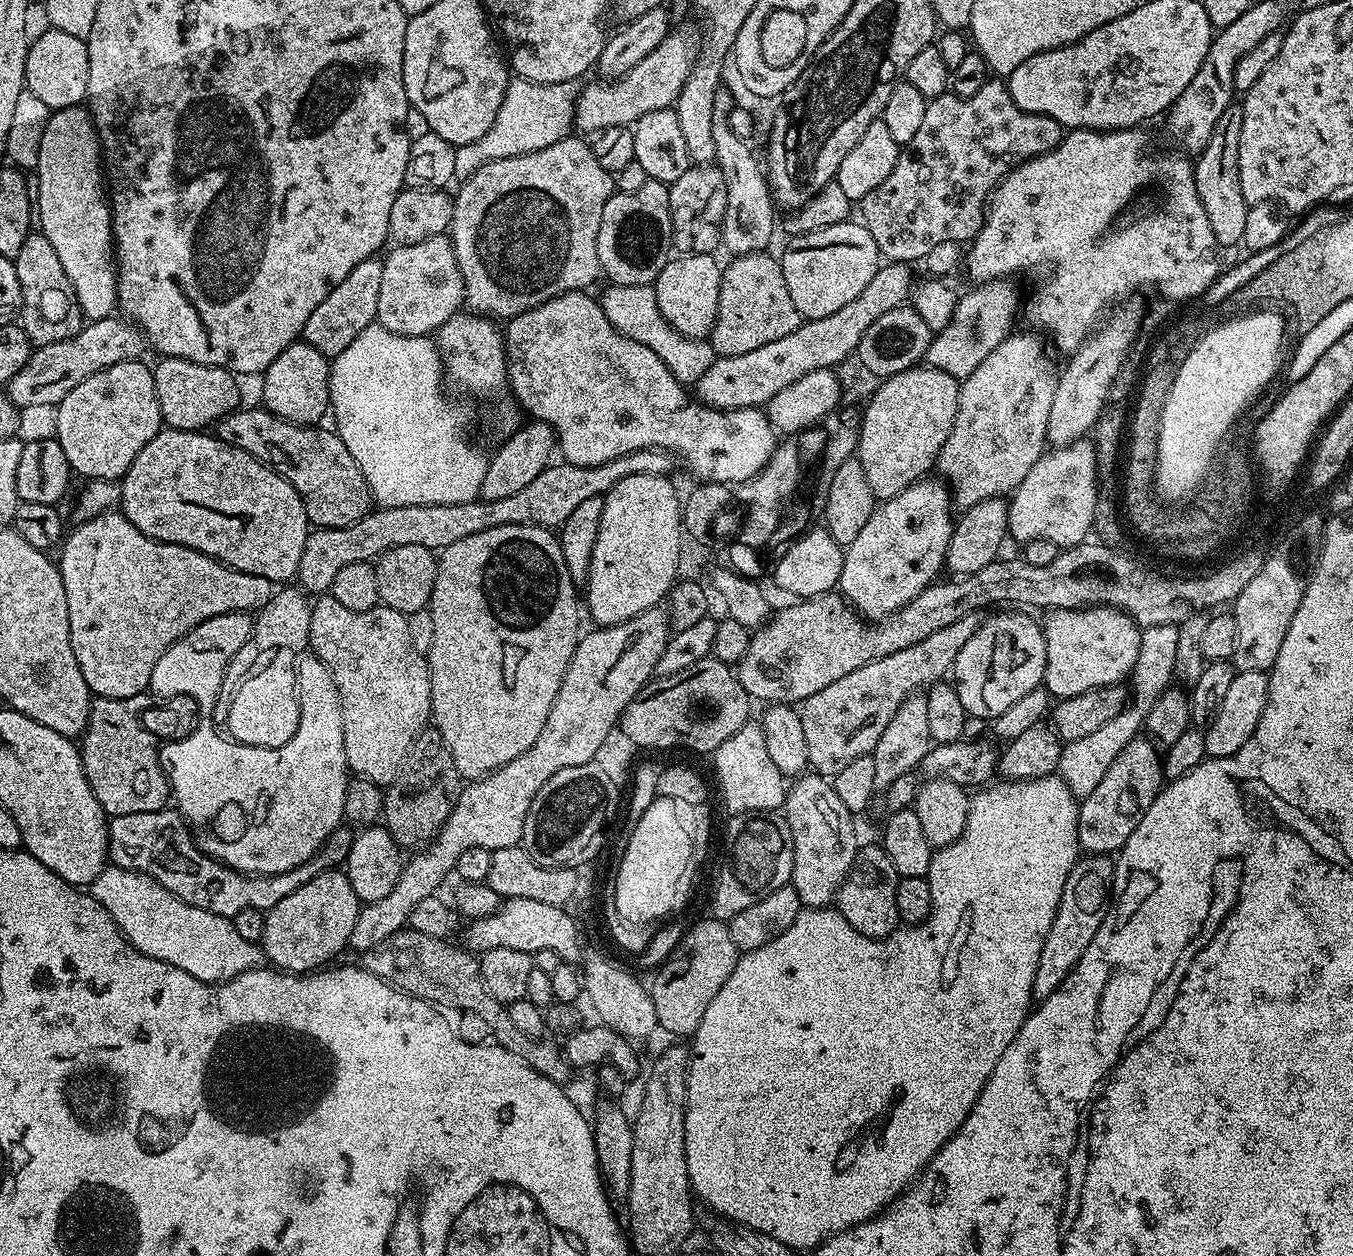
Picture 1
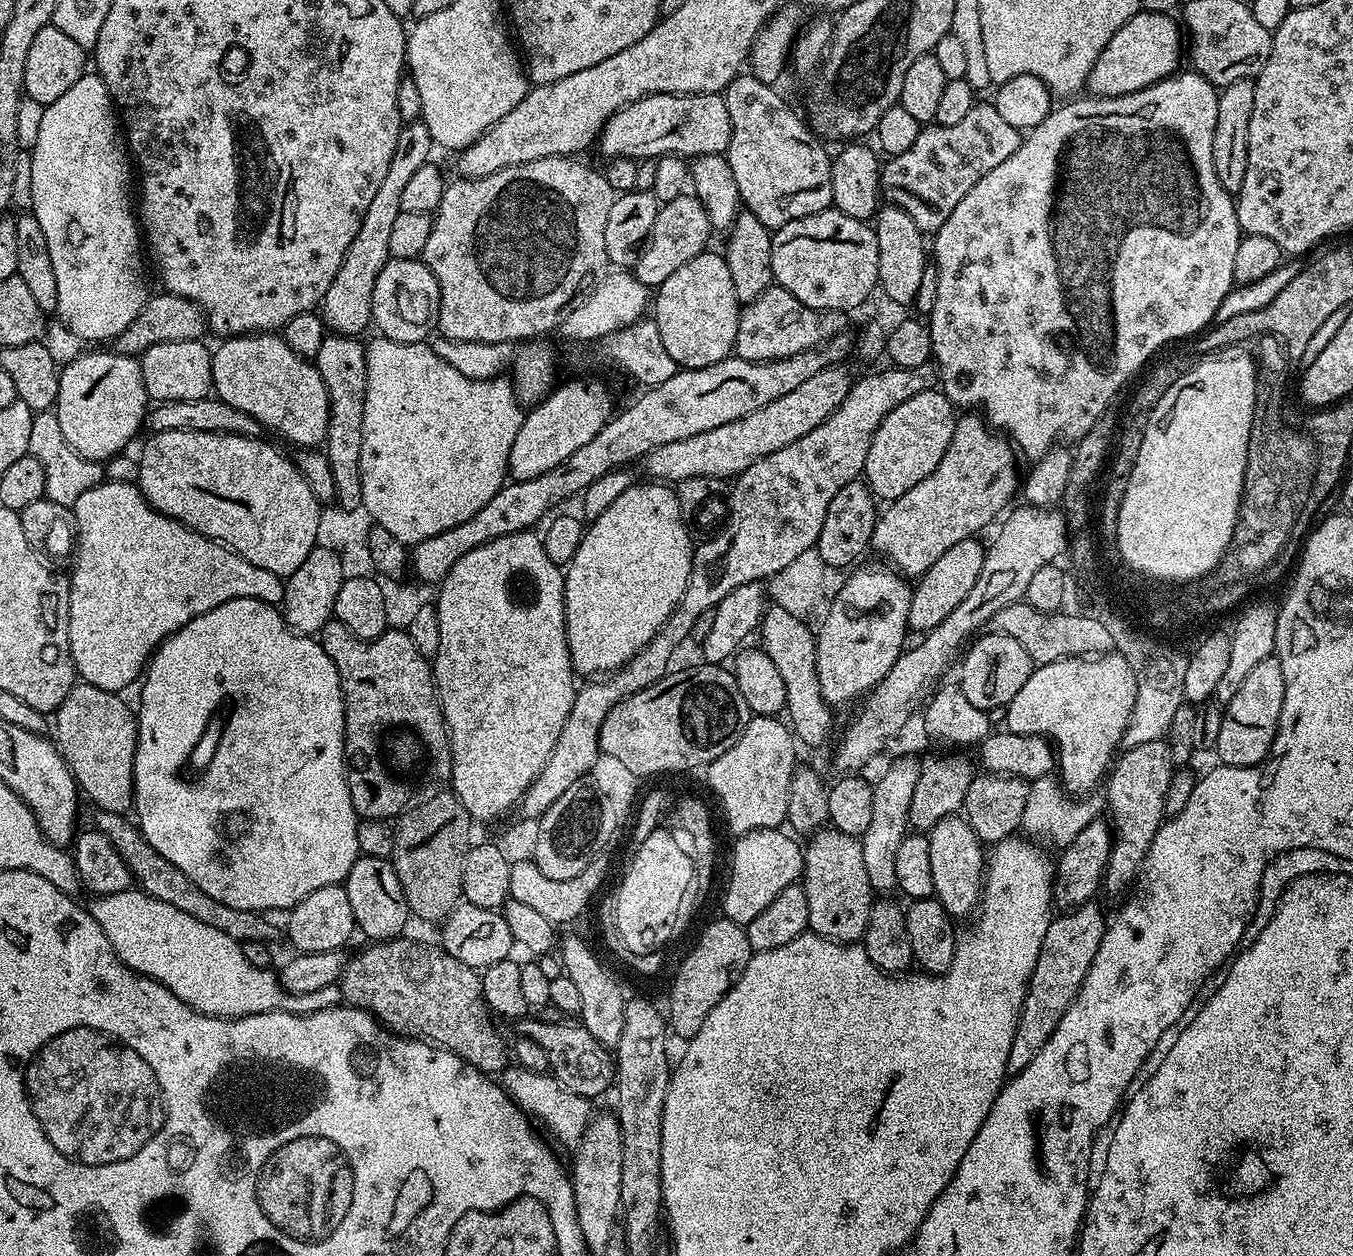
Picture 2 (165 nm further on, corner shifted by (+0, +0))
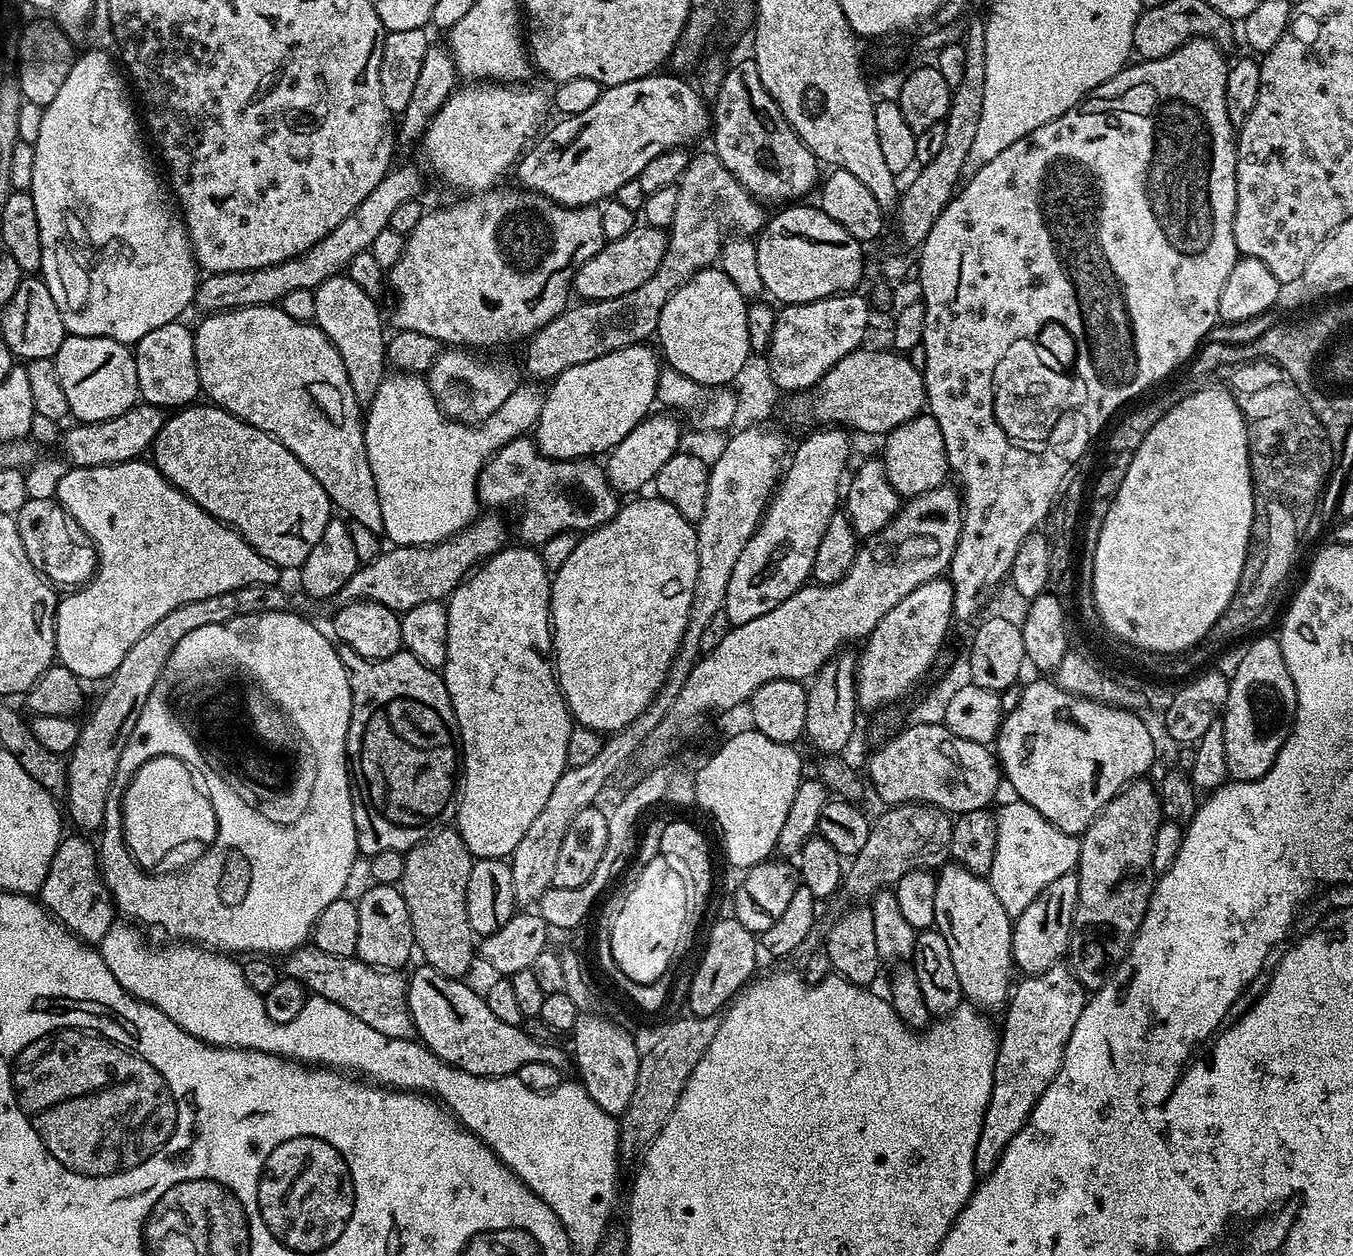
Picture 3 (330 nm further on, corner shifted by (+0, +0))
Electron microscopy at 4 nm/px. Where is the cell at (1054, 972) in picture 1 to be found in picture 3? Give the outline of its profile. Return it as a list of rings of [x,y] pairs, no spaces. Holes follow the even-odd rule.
[[[1063,963],[1055,964],[1037,976],[1024,976],[1021,981],[1020,985],[1017,983],[1011,989],[1003,1013],[1004,1028],[1002,1024],[998,1034],[994,1086],[990,1090],[990,1102],[982,1118],[982,1134],[978,1134],[978,1146],[974,1154],[974,1166],[980,1174],[994,1170],[1014,1134],[1018,1134],[1018,1130],[1022,1130],[1030,1118],[1046,1086],[1054,1082],[1062,1066],[1070,1034],[1074,1034],[1074,1026],[1078,1018],[1082,1018],[1086,1003],[1086,990]]]

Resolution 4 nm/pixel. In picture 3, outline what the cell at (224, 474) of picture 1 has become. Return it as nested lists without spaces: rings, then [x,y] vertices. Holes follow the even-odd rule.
[[[193,402],[173,411],[165,419],[150,449],[151,463],[178,490],[198,502],[202,510],[236,529],[262,558],[281,570],[299,569],[306,558],[310,558],[310,550],[318,546],[322,530],[326,530],[329,520],[333,519],[334,505],[326,490],[322,490],[318,478],[314,478],[314,474],[310,474],[310,470],[306,470],[306,466],[302,466],[276,437],[242,422],[225,408],[217,408],[211,402],[200,403]]]

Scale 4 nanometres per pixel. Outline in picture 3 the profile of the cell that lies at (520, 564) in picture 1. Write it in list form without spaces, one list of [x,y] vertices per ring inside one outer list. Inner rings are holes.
[[[505,546],[495,552],[490,559],[483,561],[453,590],[447,597],[448,633],[446,634],[446,662],[442,675],[446,682],[446,690],[450,702],[454,706],[456,724],[460,728],[460,750],[462,753],[462,779],[458,784],[458,803],[456,805],[455,827],[460,833],[462,842],[466,842],[468,853],[482,860],[499,860],[511,856],[513,850],[522,840],[522,836],[533,824],[534,818],[541,813],[542,808],[553,793],[554,786],[564,770],[569,767],[566,758],[566,746],[574,727],[572,713],[560,692],[560,684],[556,681],[552,650],[552,582],[550,573],[543,564],[539,551],[532,546],[512,548]]]

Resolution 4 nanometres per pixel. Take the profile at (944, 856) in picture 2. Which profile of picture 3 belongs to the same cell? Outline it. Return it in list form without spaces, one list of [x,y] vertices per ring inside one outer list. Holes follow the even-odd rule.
[[[955,862],[945,864],[936,876],[934,918],[936,931],[942,934],[942,938],[946,938],[963,999],[980,1010],[1003,1009],[1010,999],[1010,985],[1013,983],[1014,920],[1008,915],[1002,902],[998,902],[998,894],[994,894],[987,879],[975,876]]]

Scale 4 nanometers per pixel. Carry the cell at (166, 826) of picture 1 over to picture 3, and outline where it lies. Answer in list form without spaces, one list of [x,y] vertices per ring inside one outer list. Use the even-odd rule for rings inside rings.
[[[65,835],[58,850],[54,850],[54,862],[50,862],[50,870],[46,874],[46,882],[42,882],[38,899],[59,924],[70,929],[85,944],[96,946],[102,938],[106,938],[106,930],[110,930],[118,913],[98,871],[97,845],[93,841],[91,844],[88,841],[91,839],[83,835],[72,835],[76,836]]]

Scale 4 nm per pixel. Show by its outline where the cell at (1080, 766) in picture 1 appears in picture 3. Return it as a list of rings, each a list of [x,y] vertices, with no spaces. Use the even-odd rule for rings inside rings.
[[[1019,798],[1005,806],[996,817],[996,853],[987,874],[988,885],[998,894],[1008,915],[1015,918],[1058,878],[1073,871],[1080,863],[1080,836],[1071,836],[1054,826],[1034,806]]]

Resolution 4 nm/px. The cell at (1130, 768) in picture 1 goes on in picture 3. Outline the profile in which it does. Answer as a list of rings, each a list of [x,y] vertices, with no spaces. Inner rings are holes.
[[[1075,871],[1050,882],[1022,914],[1015,917],[1012,926],[1012,963],[1021,968],[1024,976],[1037,976],[1061,963],[1068,954],[1068,942],[1072,938],[1072,919],[1078,906],[1078,880]]]

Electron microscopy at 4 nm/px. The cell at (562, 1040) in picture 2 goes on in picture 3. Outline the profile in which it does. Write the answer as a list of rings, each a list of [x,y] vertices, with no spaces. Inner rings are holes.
[[[420,966],[408,981],[408,1009],[415,1035],[439,1060],[466,1070],[475,1076],[511,1076],[526,1062],[546,1062],[563,1069],[566,1052],[555,1043],[534,1042],[523,1027],[502,1022],[490,1011],[483,995],[463,979],[451,980],[433,968]]]

